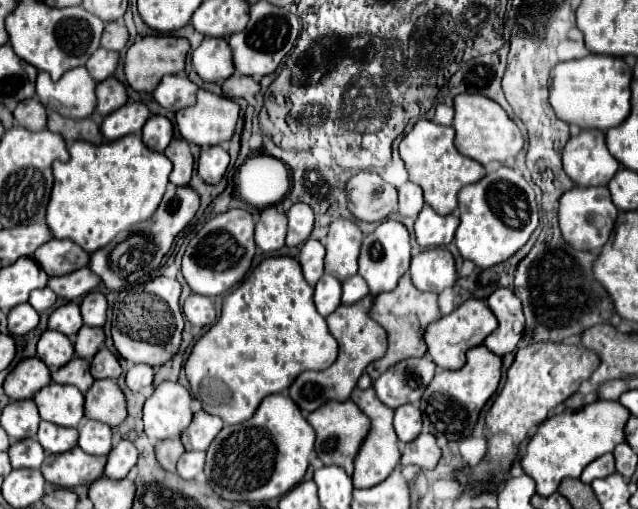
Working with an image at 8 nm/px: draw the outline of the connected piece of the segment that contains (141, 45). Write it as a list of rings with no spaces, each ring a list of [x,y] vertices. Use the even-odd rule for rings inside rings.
[[[151,35],[151,37],[137,37],[137,41],[127,49],[125,55],[125,77],[127,83],[141,93],[151,93],[163,75],[181,73],[185,69],[185,57],[189,53],[189,41],[171,37],[171,35]]]

